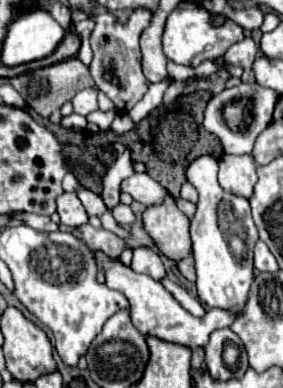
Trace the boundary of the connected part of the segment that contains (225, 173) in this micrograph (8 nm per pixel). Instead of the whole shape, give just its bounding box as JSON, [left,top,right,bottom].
[218,155,258,197]

